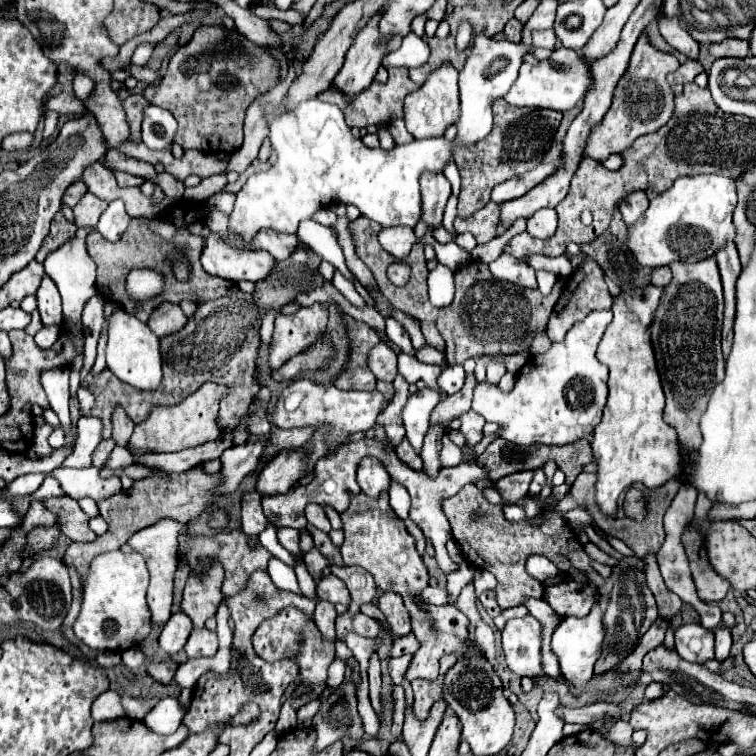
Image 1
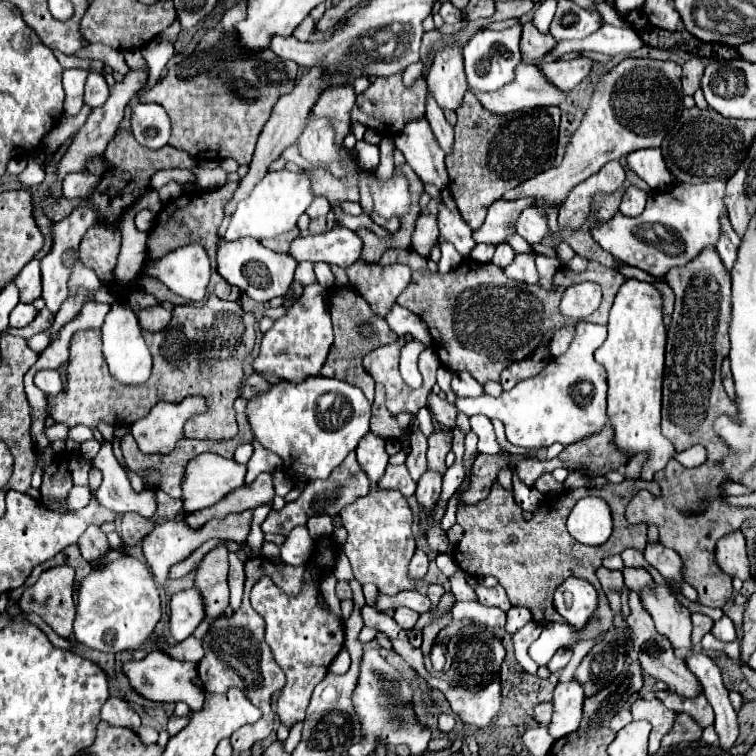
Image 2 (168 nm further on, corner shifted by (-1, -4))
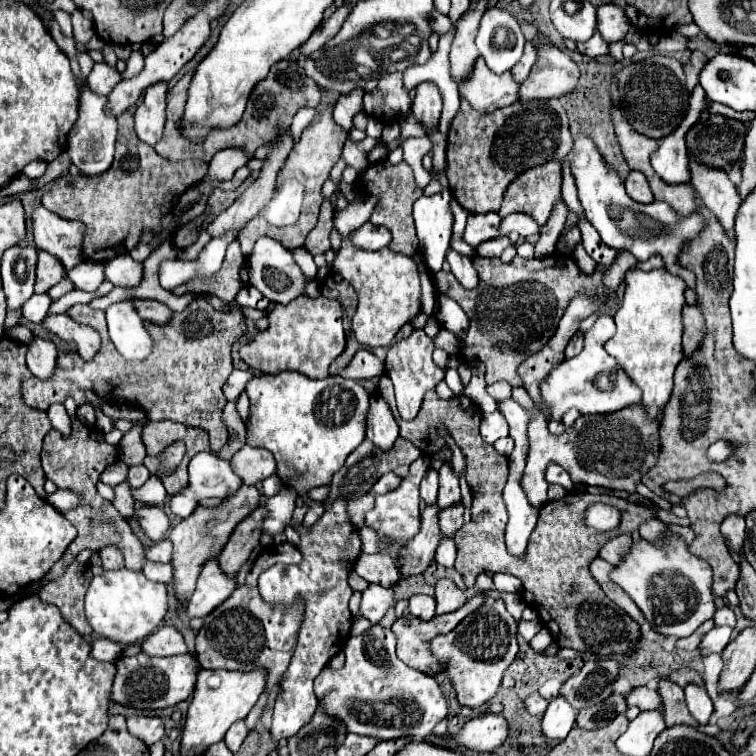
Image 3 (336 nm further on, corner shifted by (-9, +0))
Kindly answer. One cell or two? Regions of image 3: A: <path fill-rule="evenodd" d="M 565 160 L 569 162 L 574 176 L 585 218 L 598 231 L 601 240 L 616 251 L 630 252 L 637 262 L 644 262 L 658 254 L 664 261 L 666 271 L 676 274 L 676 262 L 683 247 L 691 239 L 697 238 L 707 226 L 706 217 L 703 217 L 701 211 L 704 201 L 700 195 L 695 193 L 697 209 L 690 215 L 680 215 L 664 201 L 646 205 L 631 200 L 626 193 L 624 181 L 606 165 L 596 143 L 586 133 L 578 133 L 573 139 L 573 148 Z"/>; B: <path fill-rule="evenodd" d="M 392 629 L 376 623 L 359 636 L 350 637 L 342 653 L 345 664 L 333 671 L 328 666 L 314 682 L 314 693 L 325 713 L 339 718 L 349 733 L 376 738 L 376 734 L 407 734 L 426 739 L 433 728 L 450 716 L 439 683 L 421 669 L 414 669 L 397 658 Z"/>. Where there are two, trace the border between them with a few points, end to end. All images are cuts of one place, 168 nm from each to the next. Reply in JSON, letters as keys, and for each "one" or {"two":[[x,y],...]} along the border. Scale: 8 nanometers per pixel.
{"A":"one","B":"one"}

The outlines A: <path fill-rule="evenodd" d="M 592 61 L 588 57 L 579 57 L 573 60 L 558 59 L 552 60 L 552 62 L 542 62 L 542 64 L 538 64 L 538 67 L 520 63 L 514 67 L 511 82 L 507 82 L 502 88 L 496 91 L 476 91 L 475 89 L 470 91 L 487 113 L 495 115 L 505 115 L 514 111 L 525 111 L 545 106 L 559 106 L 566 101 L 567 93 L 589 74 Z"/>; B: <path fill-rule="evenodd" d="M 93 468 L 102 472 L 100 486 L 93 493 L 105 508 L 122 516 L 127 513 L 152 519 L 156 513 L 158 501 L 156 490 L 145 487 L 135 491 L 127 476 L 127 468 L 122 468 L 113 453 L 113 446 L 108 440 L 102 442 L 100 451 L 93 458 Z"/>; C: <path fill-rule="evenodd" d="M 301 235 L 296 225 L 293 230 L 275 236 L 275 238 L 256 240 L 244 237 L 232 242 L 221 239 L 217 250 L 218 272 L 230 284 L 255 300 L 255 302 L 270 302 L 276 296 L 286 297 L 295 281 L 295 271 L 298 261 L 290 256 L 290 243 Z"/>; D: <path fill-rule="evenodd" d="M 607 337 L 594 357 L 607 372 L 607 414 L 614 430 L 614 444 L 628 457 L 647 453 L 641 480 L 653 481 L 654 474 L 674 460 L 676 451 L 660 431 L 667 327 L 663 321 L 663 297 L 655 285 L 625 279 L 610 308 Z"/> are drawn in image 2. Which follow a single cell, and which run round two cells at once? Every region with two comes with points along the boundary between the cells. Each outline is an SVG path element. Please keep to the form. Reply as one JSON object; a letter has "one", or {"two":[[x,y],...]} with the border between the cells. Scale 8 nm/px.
{"A":{"two":[[538,67],[546,80],[566,93]]},"B":"one","C":{"two":[[260,242],[269,249],[288,253]]},"D":"one"}

